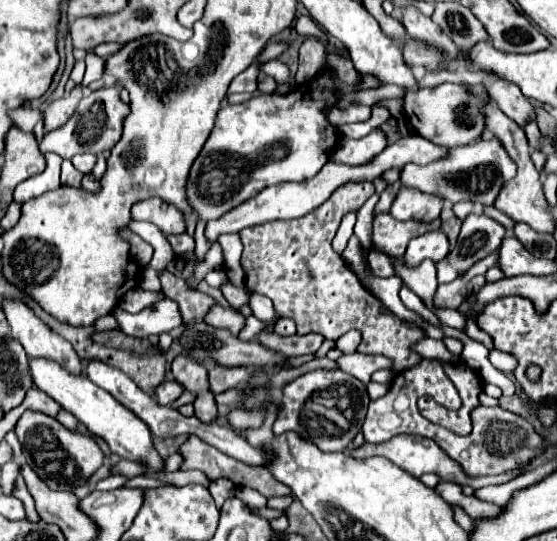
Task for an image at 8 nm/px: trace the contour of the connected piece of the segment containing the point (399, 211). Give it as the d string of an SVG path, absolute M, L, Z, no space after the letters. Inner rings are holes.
M400 189L390 207L390 215L398 221L432 223L434 219L438 219L442 205L442 199L434 195L418 193L416 189Z

